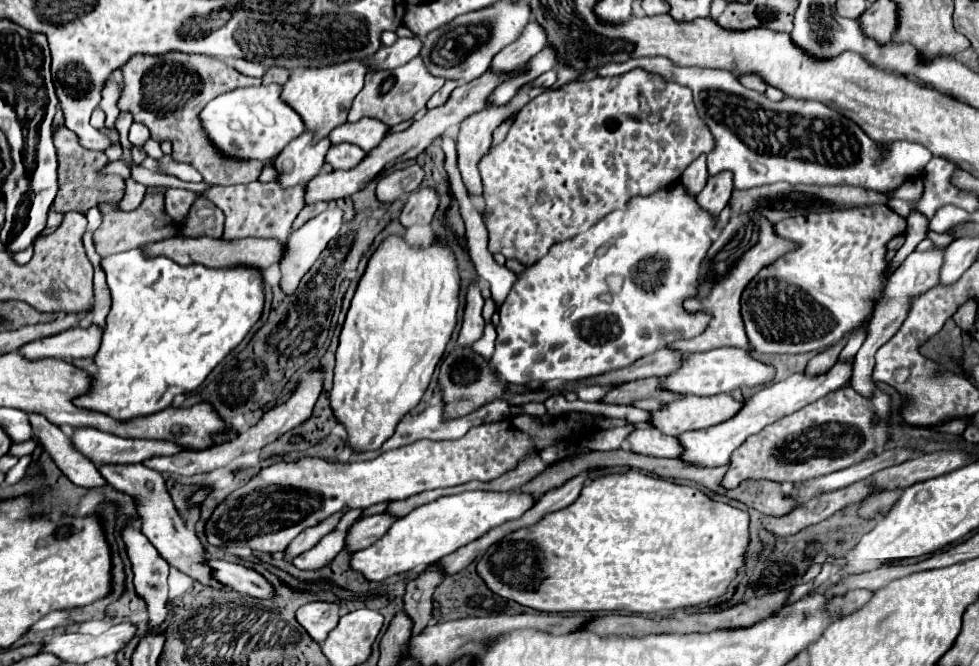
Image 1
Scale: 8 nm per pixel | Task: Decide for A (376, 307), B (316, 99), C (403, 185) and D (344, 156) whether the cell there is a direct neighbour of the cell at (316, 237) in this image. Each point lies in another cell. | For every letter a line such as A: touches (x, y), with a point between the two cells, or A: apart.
A: apart
B: apart
C: apart
D: apart

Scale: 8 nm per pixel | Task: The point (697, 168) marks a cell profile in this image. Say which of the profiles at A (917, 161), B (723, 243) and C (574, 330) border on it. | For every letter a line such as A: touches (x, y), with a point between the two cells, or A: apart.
A: touches (706, 165)
B: apart
C: touches (686, 188)

